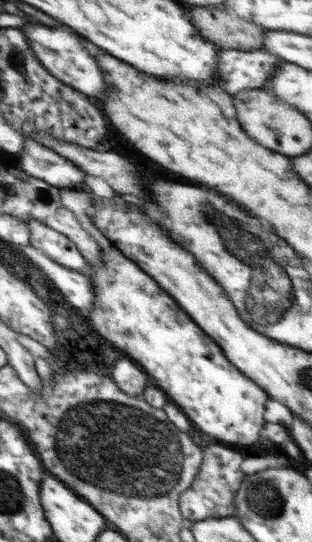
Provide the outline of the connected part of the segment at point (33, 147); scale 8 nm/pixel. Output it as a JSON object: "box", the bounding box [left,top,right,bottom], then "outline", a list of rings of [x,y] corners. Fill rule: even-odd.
{"box":[17,137,85,187],"outline":[[[32,137],[25,139],[23,151],[17,159],[21,171],[27,171],[34,178],[46,181],[55,187],[71,187],[85,179],[85,172],[53,149],[43,147]]]}

